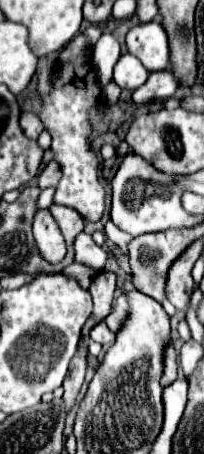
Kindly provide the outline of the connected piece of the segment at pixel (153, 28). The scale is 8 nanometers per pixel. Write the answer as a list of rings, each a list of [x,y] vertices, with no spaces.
[[[155,21],[141,23],[127,33],[127,51],[135,55],[147,71],[163,71],[169,65],[169,45],[163,27]]]

